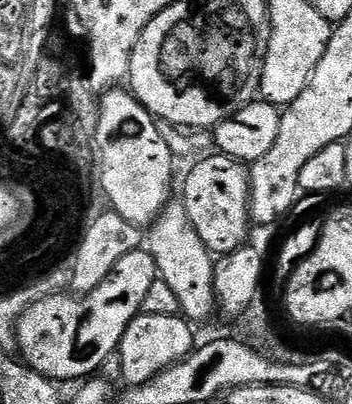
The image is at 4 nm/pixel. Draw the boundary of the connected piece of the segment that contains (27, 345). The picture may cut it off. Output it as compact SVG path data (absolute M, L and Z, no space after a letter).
M141 248L124 255L124 259L116 263L112 275L108 275L108 279L91 293L78 296L59 291L32 303L18 321L21 360L41 377L55 383L81 382L89 378L94 375L89 373L97 369L99 372L106 360L117 354L124 331L128 331L128 323L142 312L144 295L148 295L152 283L157 280L156 263L149 251Z

